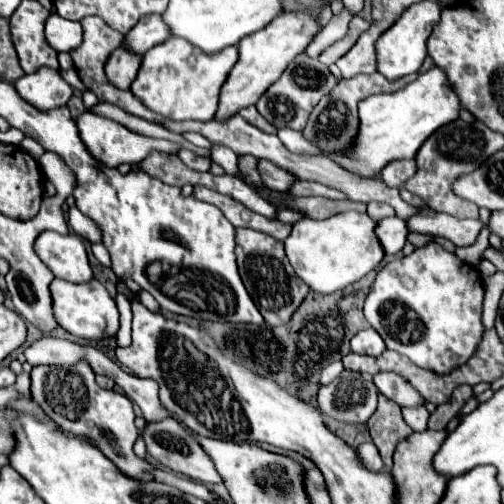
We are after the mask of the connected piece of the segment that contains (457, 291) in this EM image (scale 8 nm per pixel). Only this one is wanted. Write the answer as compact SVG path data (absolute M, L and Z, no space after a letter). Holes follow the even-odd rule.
M426 244L416 248L410 256L388 262L378 272L364 302L364 316L390 350L408 356L420 368L446 374L464 364L480 344L482 300L484 286L480 272L462 262L456 254L444 250L440 244ZM384 302L400 302L414 310L424 326L422 332L384 332L384 316L380 312Z

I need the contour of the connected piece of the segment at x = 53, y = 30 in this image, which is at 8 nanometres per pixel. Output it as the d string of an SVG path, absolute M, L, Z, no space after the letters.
M52 14L46 20L46 40L56 52L72 52L82 44L82 24Z

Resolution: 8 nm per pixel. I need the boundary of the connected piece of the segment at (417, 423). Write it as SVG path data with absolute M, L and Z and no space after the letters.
M412 406L412 408L402 408L402 416L406 420L406 424L414 430L414 432L422 432L426 430L426 422L428 422L428 412L424 410L424 406Z

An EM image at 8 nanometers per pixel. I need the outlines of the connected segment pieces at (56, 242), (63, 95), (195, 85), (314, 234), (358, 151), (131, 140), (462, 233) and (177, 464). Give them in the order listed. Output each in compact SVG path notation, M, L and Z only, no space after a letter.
M42 232L34 242L34 250L56 278L74 284L92 280L86 248L76 234L62 236L58 232Z
M42 66L42 70L36 70L34 74L22 76L14 86L20 96L38 110L60 108L74 94L74 88L62 78L60 70L50 70L48 66Z
M170 36L166 42L150 48L144 54L142 66L132 92L154 112L172 120L200 120L208 122L218 110L218 94L230 70L238 62L238 46L228 46L218 54L202 54L184 38Z
M342 212L326 220L298 220L292 226L290 236L284 240L286 256L298 278L302 278L312 290L332 294L358 282L384 260L384 250L374 234L374 226L376 220L360 212Z
M438 66L420 74L414 82L406 84L402 90L392 94L376 94L360 102L360 132L354 142L354 148L330 156L342 168L360 174L364 178L374 178L388 162L414 158L422 142L434 130L446 126L446 122L458 120L460 98L452 90L446 72Z
M86 110L84 114L78 116L78 128L80 128L80 138L84 140L86 148L90 148L90 154L100 160L102 164L106 166L120 166L124 162L128 164L134 164L134 162L140 162L142 158L146 158L146 154L150 154L152 150L160 150L160 152L176 152L182 148L182 144L178 142L170 142L170 140L156 140L156 138L148 138L148 136L138 136L134 132L130 132L126 126L110 120L110 118L104 118L104 116L98 116L90 110Z
M430 208L420 209L419 214L407 219L406 223L410 232L436 234L452 240L456 246L474 244L482 230L480 220L460 220L448 214L438 214Z
M166 418L162 422L152 422L146 426L144 432L144 440L146 440L146 450L148 454L162 466L180 472L184 476L190 476L192 480L200 480L204 484L222 484L222 476L218 474L218 470L214 470L214 462L210 462L210 456L202 450L202 446L198 446L198 440L194 436L190 436L176 420Z

